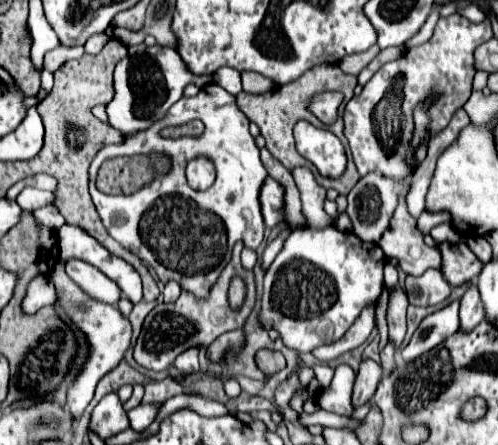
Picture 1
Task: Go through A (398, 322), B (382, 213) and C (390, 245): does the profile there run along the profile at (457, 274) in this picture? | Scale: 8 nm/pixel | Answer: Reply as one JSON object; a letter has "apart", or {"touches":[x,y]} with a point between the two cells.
{"A":"apart","B":"apart","C":{"touches":[436,248]}}

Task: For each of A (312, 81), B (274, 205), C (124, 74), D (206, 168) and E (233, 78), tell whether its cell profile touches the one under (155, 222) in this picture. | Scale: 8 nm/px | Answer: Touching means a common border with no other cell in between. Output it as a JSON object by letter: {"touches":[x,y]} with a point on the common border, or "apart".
{"A":{"touches":[241,110]},"B":{"touches":[260,202]},"C":{"touches":[156,121]},"D":{"touches":[186,177]},"E":{"touches":[224,89]}}

